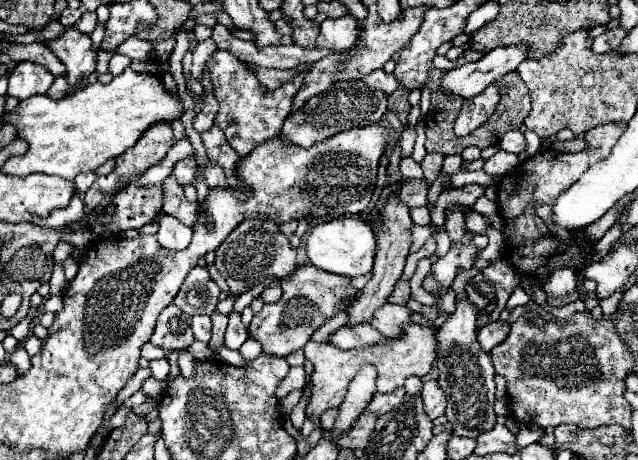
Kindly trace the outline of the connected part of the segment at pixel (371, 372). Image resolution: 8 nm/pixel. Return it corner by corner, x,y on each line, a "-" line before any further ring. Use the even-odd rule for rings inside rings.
363,364
359,374
351,380
343,406
339,406
339,418
331,434
341,434
351,428
351,424
361,416
375,394
375,368
371,364

